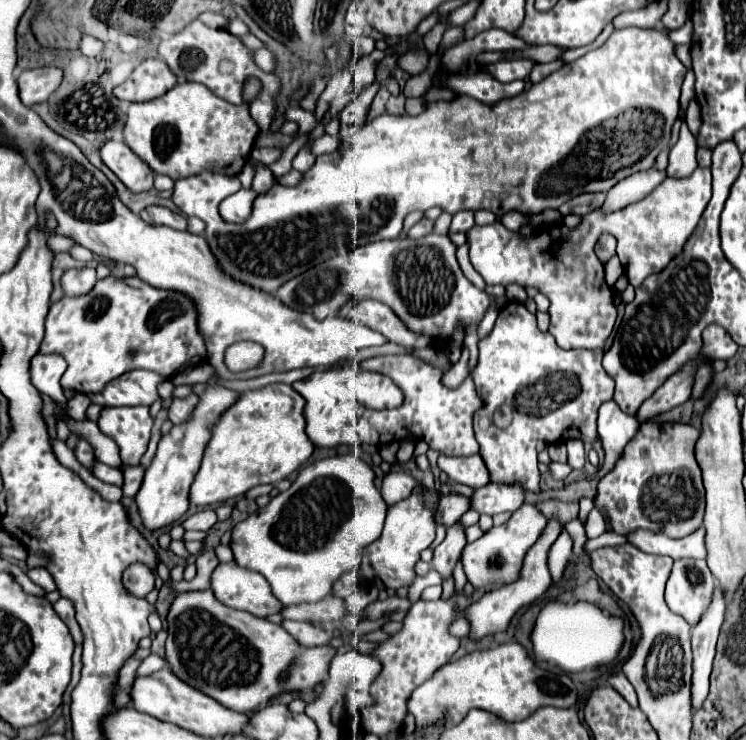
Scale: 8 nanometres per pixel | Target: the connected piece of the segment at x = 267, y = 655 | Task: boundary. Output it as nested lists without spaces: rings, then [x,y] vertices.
[[[211,589],[179,593],[171,605],[165,659],[171,671],[191,687],[213,697],[221,705],[255,713],[283,693],[309,693],[329,677],[335,647],[305,647],[281,625],[235,611],[217,601]]]

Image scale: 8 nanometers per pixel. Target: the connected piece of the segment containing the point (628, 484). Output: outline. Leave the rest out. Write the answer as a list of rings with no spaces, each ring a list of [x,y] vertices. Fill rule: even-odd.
[[[643,423],[639,433],[627,443],[623,457],[615,467],[599,481],[595,507],[609,517],[611,529],[619,535],[629,535],[637,529],[647,529],[655,533],[665,533],[671,539],[681,539],[697,531],[703,523],[705,511],[705,489],[701,483],[701,469],[695,461],[695,443],[699,439],[699,429],[685,423]]]

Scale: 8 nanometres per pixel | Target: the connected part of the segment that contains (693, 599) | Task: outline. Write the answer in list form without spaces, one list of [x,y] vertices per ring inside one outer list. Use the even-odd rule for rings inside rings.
[[[681,559],[673,565],[665,601],[673,613],[681,615],[689,625],[695,625],[703,617],[703,611],[707,611],[715,587],[715,577],[707,569],[707,563]]]

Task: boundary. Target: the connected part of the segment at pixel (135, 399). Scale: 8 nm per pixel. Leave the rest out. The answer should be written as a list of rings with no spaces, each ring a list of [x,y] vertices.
[[[129,371],[119,379],[113,379],[105,385],[103,391],[87,395],[93,403],[101,407],[119,407],[119,405],[151,405],[157,399],[157,385],[165,381],[153,371]]]

